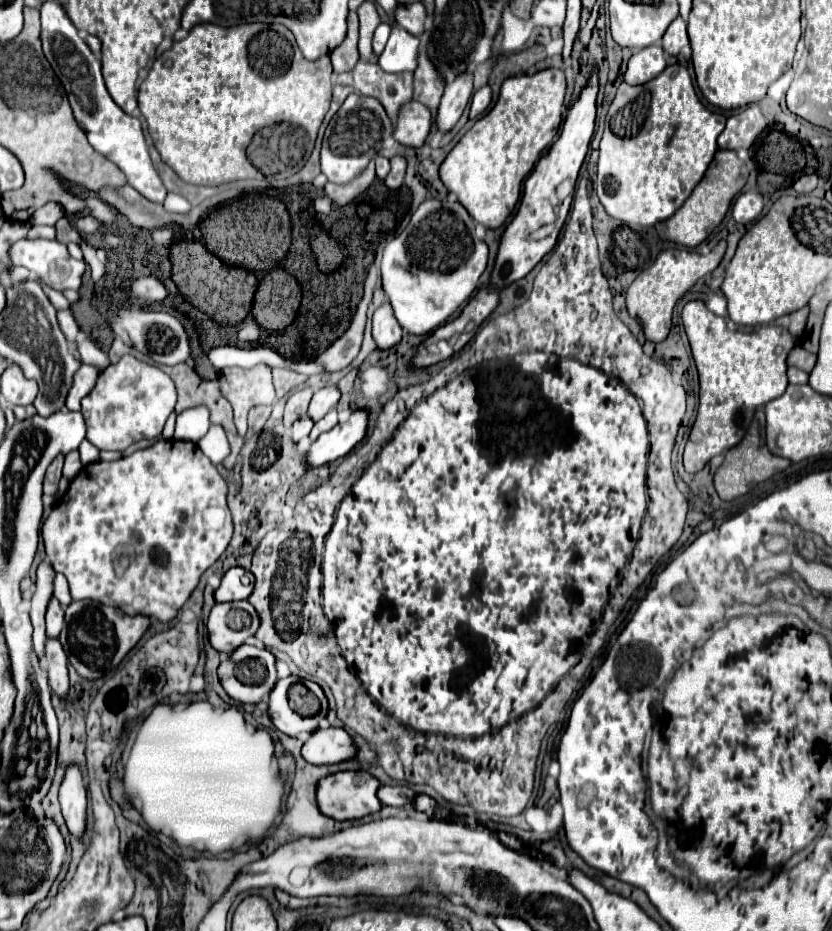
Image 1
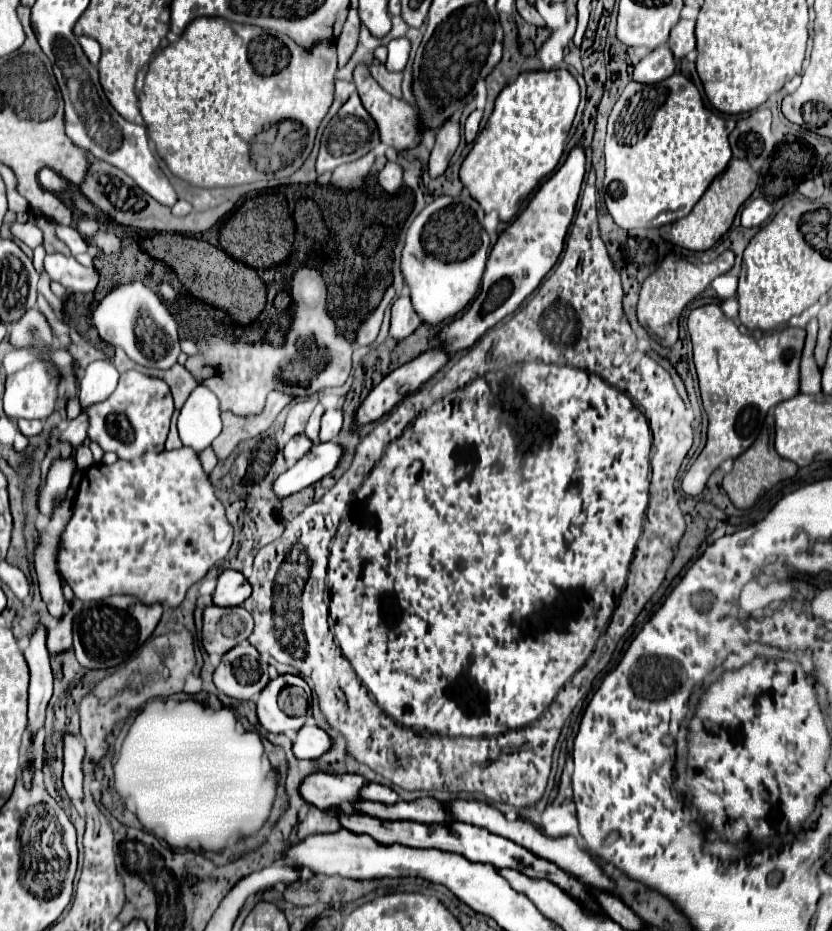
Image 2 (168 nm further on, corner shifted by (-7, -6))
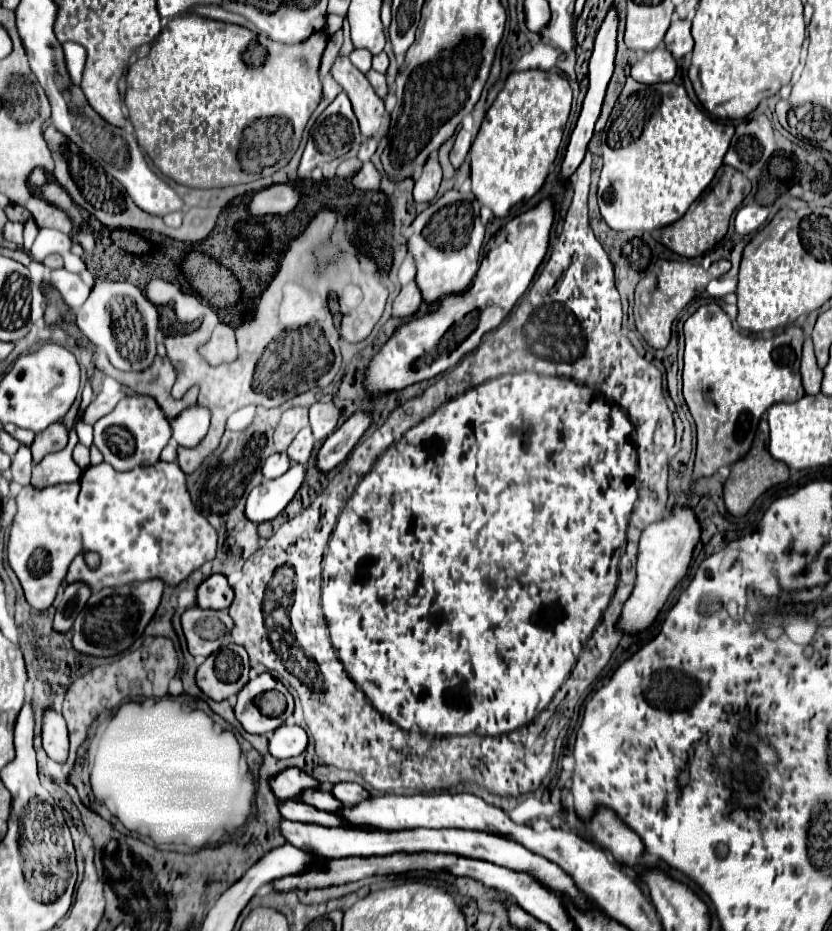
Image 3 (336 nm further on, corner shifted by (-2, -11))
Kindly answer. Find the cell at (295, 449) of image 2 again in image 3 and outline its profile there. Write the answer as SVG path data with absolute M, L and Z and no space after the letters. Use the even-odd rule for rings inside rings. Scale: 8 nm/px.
M275 453L275 455L267 457L267 461L263 465L263 475L265 475L265 479L275 479L275 477L281 477L289 467L291 467L289 455Z

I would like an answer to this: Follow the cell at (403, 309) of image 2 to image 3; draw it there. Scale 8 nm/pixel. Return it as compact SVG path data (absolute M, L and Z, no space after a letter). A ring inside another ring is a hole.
M409 283L401 289L397 299L393 301L393 317L395 319L411 319L421 305L421 295L415 283Z

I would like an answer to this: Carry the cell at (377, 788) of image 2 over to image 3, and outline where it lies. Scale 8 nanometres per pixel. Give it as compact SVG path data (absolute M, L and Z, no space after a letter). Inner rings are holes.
M337 783L331 787L331 793L341 799L341 803L359 803L369 799L369 791L363 789L359 783Z

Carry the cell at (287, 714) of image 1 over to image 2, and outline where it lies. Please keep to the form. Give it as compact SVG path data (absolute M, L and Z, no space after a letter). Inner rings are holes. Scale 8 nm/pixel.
M280 674L278 678L274 678L266 684L266 688L260 692L260 696L256 700L258 722L268 732L292 734L292 732L298 730L298 726L304 724L304 718L286 716L278 706L278 694L286 684L296 684L296 682L288 680L288 674Z

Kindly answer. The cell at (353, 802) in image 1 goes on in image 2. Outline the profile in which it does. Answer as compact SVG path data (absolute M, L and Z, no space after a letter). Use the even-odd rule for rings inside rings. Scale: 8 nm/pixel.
M314 772L302 780L300 796L316 808L328 810L358 800L358 792L364 784L368 784L368 780L358 774Z

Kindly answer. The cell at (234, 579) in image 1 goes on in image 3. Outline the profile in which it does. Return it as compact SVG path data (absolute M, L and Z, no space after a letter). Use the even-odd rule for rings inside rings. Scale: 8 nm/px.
M211 575L197 591L197 605L201 609L227 609L233 603L233 589L225 575Z

